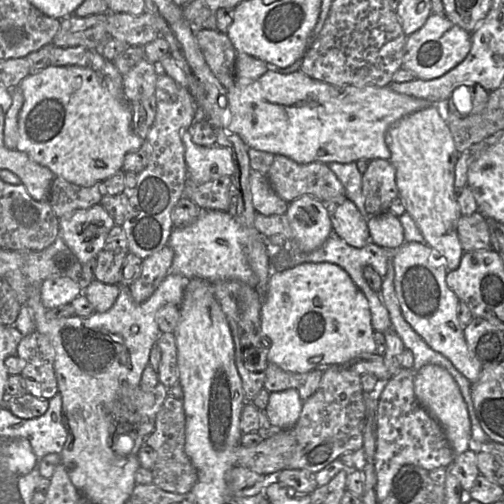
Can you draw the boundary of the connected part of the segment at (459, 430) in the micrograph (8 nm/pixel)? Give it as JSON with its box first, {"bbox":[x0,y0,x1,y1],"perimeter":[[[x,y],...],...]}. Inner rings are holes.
{"bbox":[414,364,471,454],"perimeter":[[[435,364],[421,367],[414,374],[414,393],[421,407],[443,429],[454,454],[469,450],[471,422],[468,409],[459,387],[450,373],[445,368]]]}

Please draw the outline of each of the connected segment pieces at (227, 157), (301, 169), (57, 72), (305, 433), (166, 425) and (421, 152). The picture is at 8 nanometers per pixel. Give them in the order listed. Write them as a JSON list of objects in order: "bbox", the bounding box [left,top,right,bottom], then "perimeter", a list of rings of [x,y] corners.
[{"bbox":[181,129,235,185],"perimeter":[[[189,129],[183,131],[181,139],[185,147],[188,180],[191,183],[201,185],[221,176],[233,175],[235,166],[229,148],[197,145],[192,141]]]},{"bbox":[267,155,346,203],"perimeter":[[[274,155],[267,179],[276,194],[287,203],[310,195],[321,202],[346,197],[345,189],[327,164],[299,164],[283,155]]]},{"bbox":[16,66,143,187],"perimeter":[[[47,66],[19,84],[24,98],[16,150],[49,168],[55,177],[90,187],[122,170],[126,154],[143,144],[132,127],[130,102],[116,99],[91,67]]]},{"bbox":[285,365,366,473],"perimeter":[[[331,365],[323,372],[317,390],[304,402],[299,419],[292,430],[298,446],[285,469],[317,473],[344,453],[353,453],[363,446],[366,408],[361,375],[340,365]]]},{"bbox":[145,396,198,495],"perimeter":[[[166,396],[157,413],[154,430],[145,442],[156,453],[151,469],[152,483],[166,492],[183,495],[191,491],[198,479],[197,470],[185,452],[185,424],[186,417],[182,400]]]},{"bbox":[385,104,464,270],"perimeter":[[[433,104],[404,116],[388,129],[385,142],[391,152],[389,161],[395,168],[396,185],[406,212],[421,231],[425,243],[444,259],[447,270],[457,269],[464,253],[457,234],[457,223],[462,214],[454,186],[455,163],[460,153],[457,152],[450,129],[442,118],[440,107]]]}]

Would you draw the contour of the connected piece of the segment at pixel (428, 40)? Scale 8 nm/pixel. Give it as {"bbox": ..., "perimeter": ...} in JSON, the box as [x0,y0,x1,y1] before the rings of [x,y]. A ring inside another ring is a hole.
{"bbox":[402,13,472,79],"perimeter":[[[432,13],[419,30],[407,36],[402,68],[411,71],[416,79],[440,77],[465,59],[471,49],[471,35],[472,33],[453,23],[445,14]]]}

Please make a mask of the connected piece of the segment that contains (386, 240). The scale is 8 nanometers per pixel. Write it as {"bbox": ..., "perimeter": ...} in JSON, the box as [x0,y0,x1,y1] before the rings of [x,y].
{"bbox":[367,211,404,248],"perimeter":[[[386,211],[367,219],[370,241],[382,248],[401,247],[404,241],[404,230],[399,217]]]}

